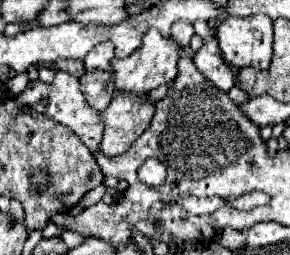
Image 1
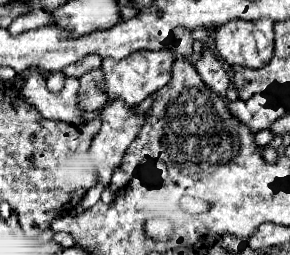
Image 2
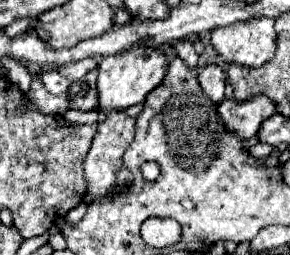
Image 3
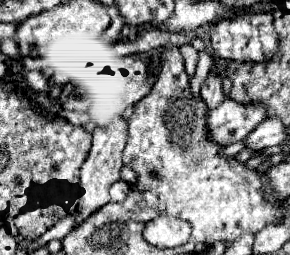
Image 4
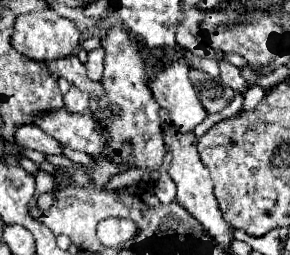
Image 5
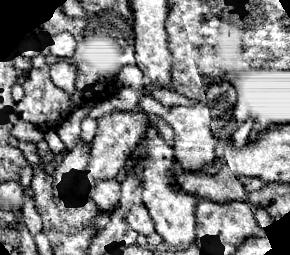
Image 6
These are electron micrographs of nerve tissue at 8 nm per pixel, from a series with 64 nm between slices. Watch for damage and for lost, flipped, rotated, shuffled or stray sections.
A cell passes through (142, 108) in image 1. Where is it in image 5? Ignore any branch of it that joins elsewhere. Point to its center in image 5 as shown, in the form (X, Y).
(194, 192)

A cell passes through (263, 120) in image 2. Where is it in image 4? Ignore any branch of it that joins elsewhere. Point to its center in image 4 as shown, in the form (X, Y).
(231, 123)

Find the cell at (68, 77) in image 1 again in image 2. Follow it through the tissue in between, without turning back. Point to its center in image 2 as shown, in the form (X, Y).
(63, 106)

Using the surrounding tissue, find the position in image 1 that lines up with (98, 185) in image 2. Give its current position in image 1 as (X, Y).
(98, 185)

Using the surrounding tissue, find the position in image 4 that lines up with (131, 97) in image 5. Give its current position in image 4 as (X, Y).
(158, 97)

